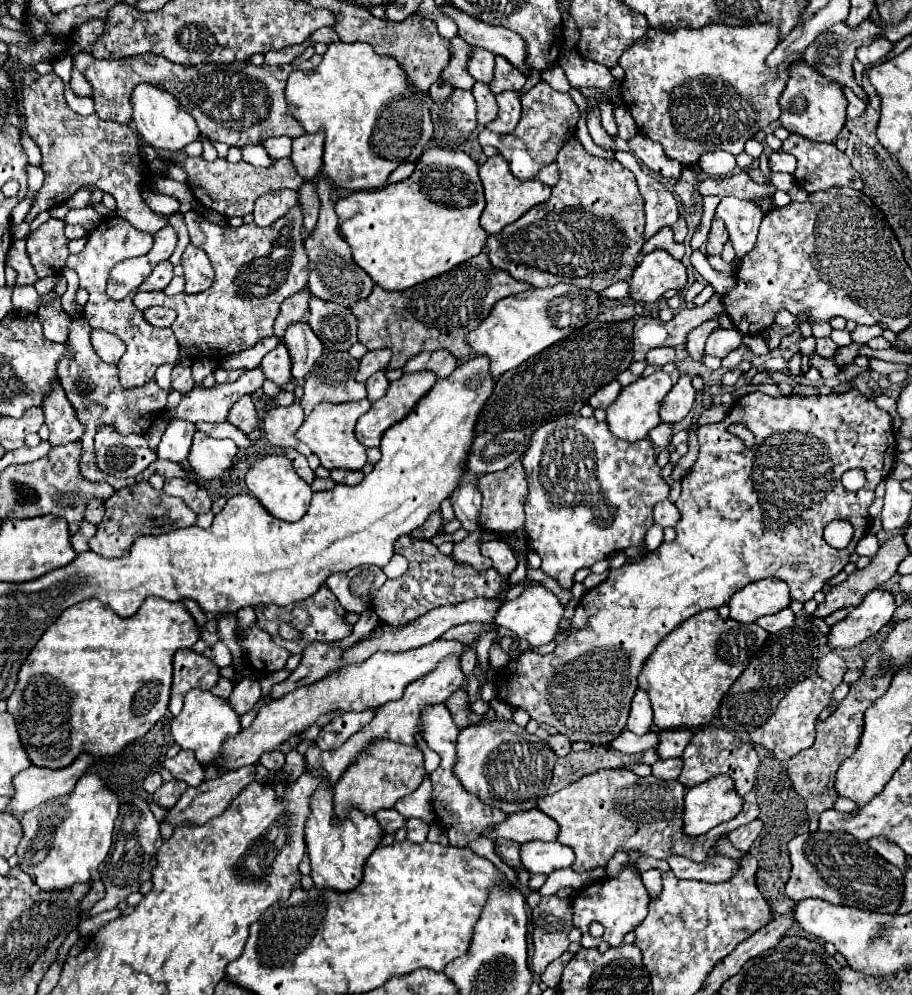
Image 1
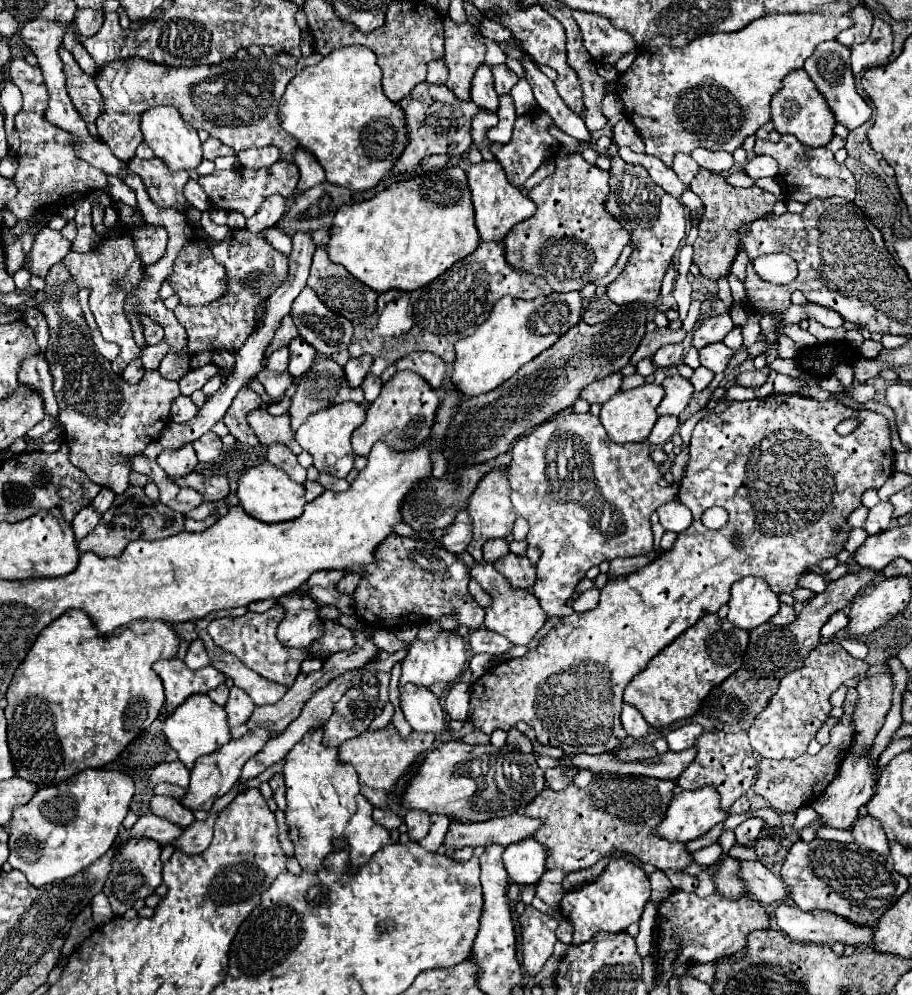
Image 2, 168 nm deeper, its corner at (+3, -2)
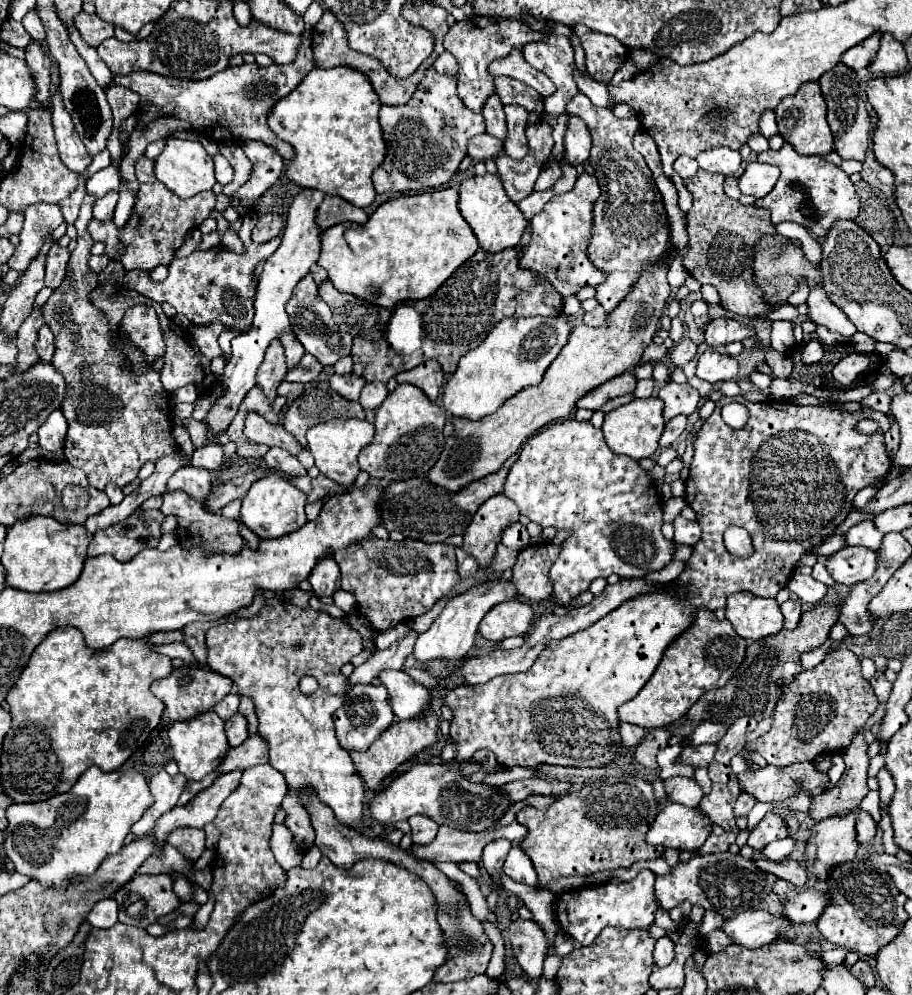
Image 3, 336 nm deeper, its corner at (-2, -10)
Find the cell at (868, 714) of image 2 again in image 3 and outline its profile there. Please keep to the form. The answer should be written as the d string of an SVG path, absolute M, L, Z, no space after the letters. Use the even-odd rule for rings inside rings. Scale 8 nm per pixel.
M862 731L854 737L854 743L842 751L846 771L838 785L830 791L824 791L820 795L812 797L810 803L810 815L816 821L828 819L828 817L842 817L854 813L862 799L868 795L868 785L866 785L866 771L868 771L868 745L864 741Z

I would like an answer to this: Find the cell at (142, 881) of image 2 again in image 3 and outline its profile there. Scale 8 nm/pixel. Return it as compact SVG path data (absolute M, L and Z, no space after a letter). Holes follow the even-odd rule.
M166 873L164 875L134 875L134 879L126 883L114 897L118 903L118 921L146 929L148 925L156 923L162 915L176 911L182 903L172 891L172 883L174 883L172 877Z

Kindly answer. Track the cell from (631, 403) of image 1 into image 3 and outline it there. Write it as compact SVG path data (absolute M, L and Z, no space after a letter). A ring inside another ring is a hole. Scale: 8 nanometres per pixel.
M648 397L648 399L634 399L626 405L620 405L606 413L604 417L604 439L608 447L618 453L618 455L628 455L632 459L644 459L652 457L658 449L658 439L664 431L664 419L662 419L662 401L658 397Z

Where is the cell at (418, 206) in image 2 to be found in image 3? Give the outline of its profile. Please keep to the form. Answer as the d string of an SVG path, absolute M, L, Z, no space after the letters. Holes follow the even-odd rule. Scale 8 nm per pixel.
M442 189L420 195L402 195L382 203L366 225L340 223L322 233L322 253L318 265L328 271L330 281L342 293L360 297L386 309L404 301L418 301L432 295L466 259L478 251L478 239L458 211L458 193Z

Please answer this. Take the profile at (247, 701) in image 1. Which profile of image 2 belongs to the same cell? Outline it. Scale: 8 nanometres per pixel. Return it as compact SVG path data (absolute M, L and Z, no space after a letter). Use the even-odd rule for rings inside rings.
M231 687L229 701L225 703L229 725L237 727L237 725L245 723L251 717L253 709L255 709L255 703L251 701L251 697L245 691L241 691L239 687Z

